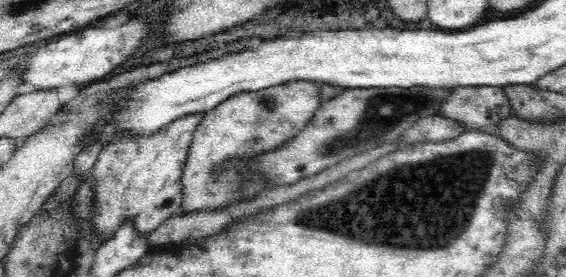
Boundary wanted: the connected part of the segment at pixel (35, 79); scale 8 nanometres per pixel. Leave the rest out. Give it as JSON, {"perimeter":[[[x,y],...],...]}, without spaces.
{"perimeter":[[[140,17],[108,29],[82,29],[78,31],[78,35],[66,35],[42,49],[36,49],[36,55],[24,61],[26,73],[24,77],[21,77],[20,73],[20,83],[21,79],[24,79],[26,85],[32,85],[34,89],[40,91],[78,83],[92,84],[102,79],[104,75],[112,73],[142,47],[142,43],[147,41],[144,29],[148,29],[148,26]]]}

